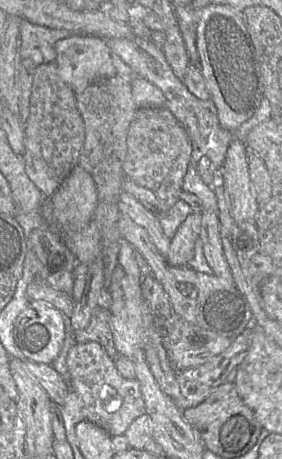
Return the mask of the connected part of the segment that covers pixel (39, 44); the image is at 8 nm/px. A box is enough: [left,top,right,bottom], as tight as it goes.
[18,18,85,67]

